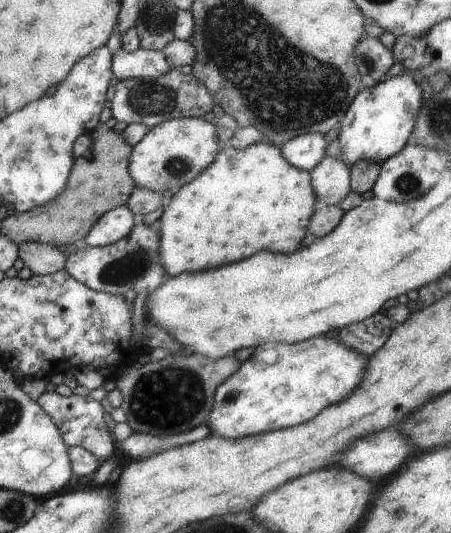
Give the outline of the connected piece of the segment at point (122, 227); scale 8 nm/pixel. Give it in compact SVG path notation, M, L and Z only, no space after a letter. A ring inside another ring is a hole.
M127 205L115 207L95 222L82 245L102 247L113 244L127 237L138 220L139 217Z

